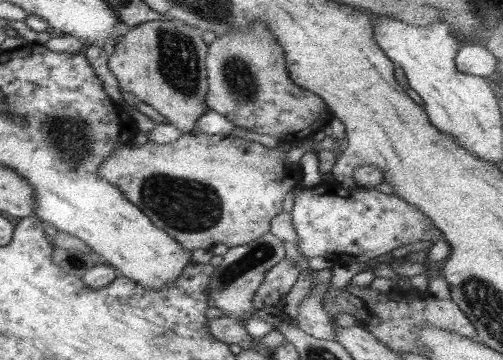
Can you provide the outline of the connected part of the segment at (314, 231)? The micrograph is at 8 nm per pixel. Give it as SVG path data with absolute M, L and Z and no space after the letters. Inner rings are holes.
M355 186L349 196L351 200L363 202L327 202L327 206L321 208L321 200L305 200L305 191L294 193L295 205L290 215L298 236L296 246L307 257L325 256L335 264L369 263L399 246L419 240L435 242L443 237L426 214L394 193L385 194L374 187Z

